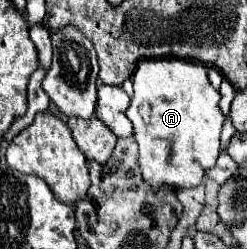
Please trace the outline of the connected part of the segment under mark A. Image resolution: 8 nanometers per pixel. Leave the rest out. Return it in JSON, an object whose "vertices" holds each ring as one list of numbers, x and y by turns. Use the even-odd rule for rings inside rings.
{"vertices":[[141,59,137,71,133,73,135,95,127,109,127,117,133,123,133,137,139,145,139,167,143,179,153,187,169,185,175,189,197,187,209,167,217,163,219,157,219,133,225,123,225,115,219,109,219,91,211,87,207,77,207,67,201,63,185,59]]}

